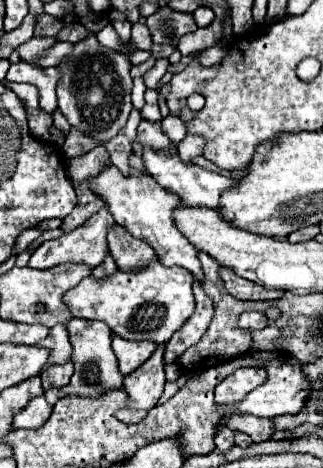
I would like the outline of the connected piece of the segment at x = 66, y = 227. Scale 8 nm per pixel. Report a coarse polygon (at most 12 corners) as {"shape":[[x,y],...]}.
{"shape":[[87,180],[77,192],[77,206],[61,222],[63,232],[83,226],[105,202],[89,190]]}

